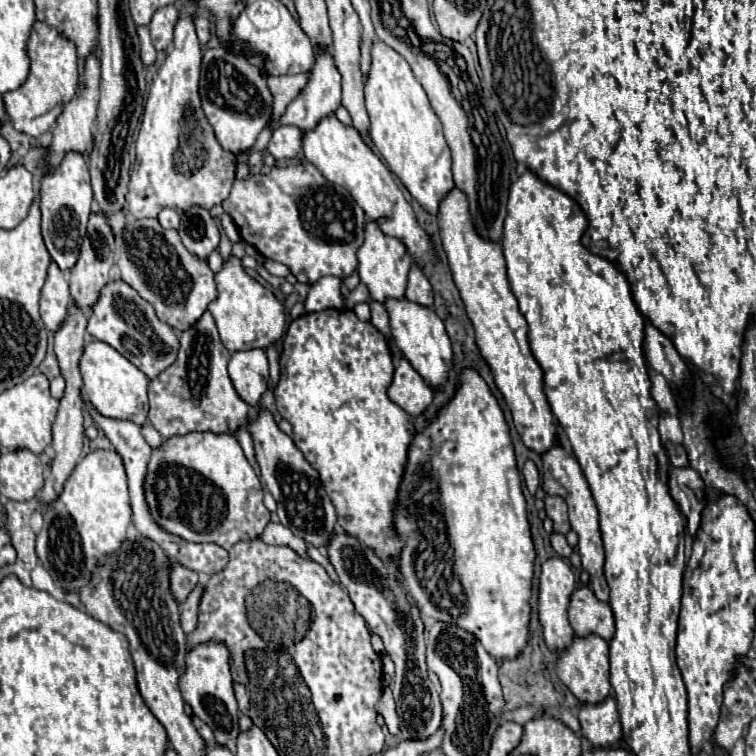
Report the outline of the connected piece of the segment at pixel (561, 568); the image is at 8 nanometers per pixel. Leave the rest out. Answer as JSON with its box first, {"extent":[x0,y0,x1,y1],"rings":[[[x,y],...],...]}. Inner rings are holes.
{"extent":[539,558,575,650],"rings":[[[549,558],[541,564],[539,622],[549,650],[553,650],[553,646],[565,646],[565,642],[569,642],[569,634],[573,634],[565,610],[573,590],[575,576],[563,558]]]}

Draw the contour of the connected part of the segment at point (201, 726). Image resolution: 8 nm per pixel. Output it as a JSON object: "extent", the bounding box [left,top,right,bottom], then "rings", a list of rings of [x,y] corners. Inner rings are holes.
{"extent":[193,716,215,744],"rings":[[[197,716],[193,718],[193,724],[195,724],[195,728],[197,728],[197,732],[201,734],[201,738],[207,742],[207,744],[213,744],[215,742],[215,736],[213,736],[213,730],[203,722],[203,720],[199,720]]]}

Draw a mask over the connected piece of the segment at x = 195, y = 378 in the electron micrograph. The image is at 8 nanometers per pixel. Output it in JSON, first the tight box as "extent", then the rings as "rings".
{"extent":[149,310,249,438],"rings":[[[209,310],[203,312],[203,316],[189,328],[179,334],[179,354],[177,360],[165,368],[157,378],[149,380],[149,422],[157,428],[157,432],[163,438],[171,436],[181,436],[187,432],[233,432],[239,422],[247,422],[249,418],[249,406],[239,398],[239,394],[233,388],[233,382],[227,374],[227,364],[229,364],[229,350],[223,346],[215,320]]]}

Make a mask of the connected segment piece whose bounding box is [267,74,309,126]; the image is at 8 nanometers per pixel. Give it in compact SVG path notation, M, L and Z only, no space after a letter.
M309 74L269 76L269 78L267 78L269 90L271 90L271 94L273 94L273 112L271 112L269 126L275 126L275 124L279 122L279 118L283 116L287 104L289 104L291 100L295 100L295 96L303 90L307 78L309 78Z

